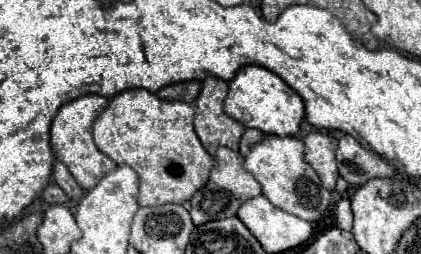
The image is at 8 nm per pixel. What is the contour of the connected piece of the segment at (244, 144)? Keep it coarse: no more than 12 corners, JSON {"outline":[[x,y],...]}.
{"outline":[[246,129],[240,139],[242,155],[250,153],[250,147],[262,139],[258,129]]}

